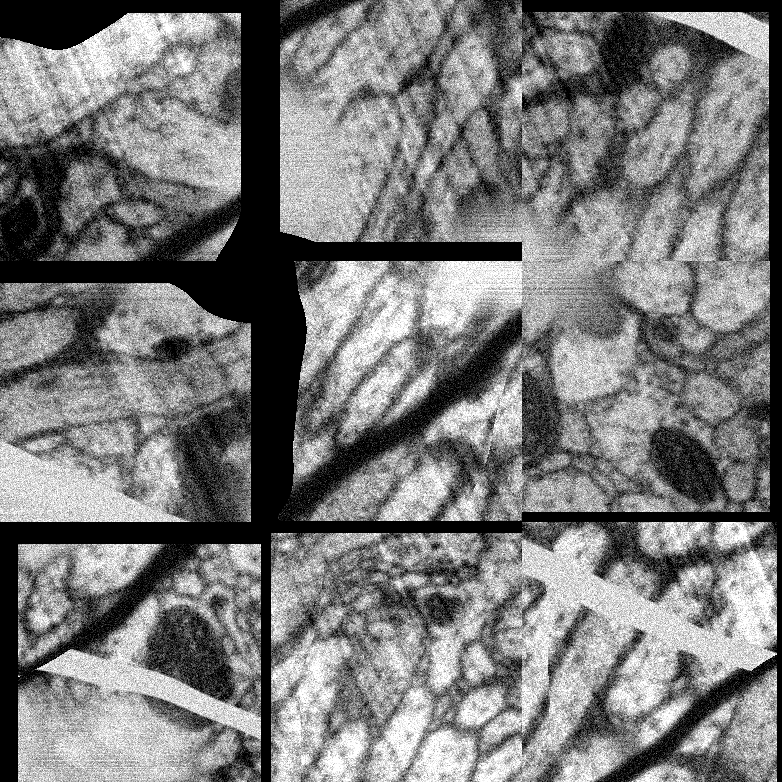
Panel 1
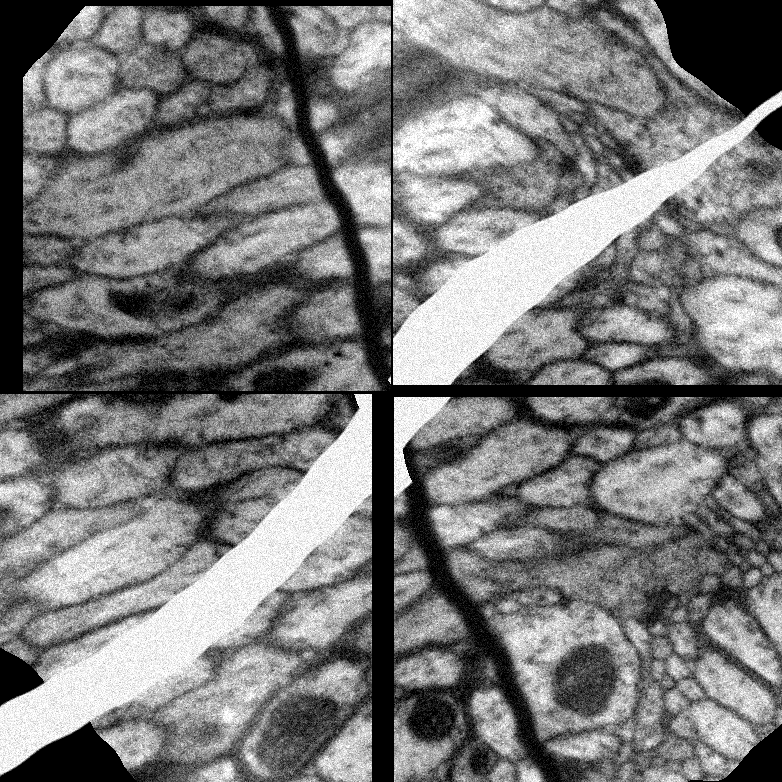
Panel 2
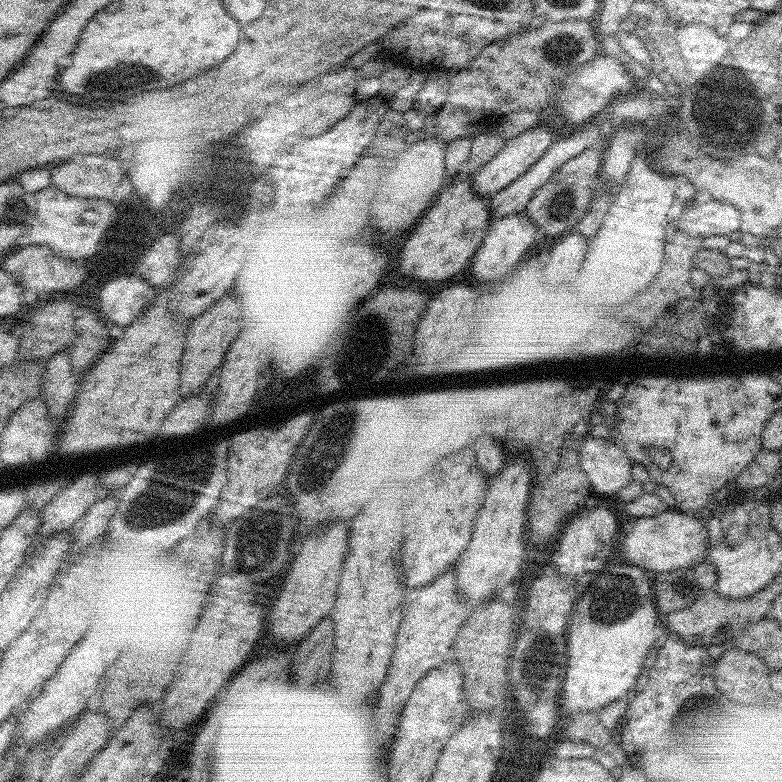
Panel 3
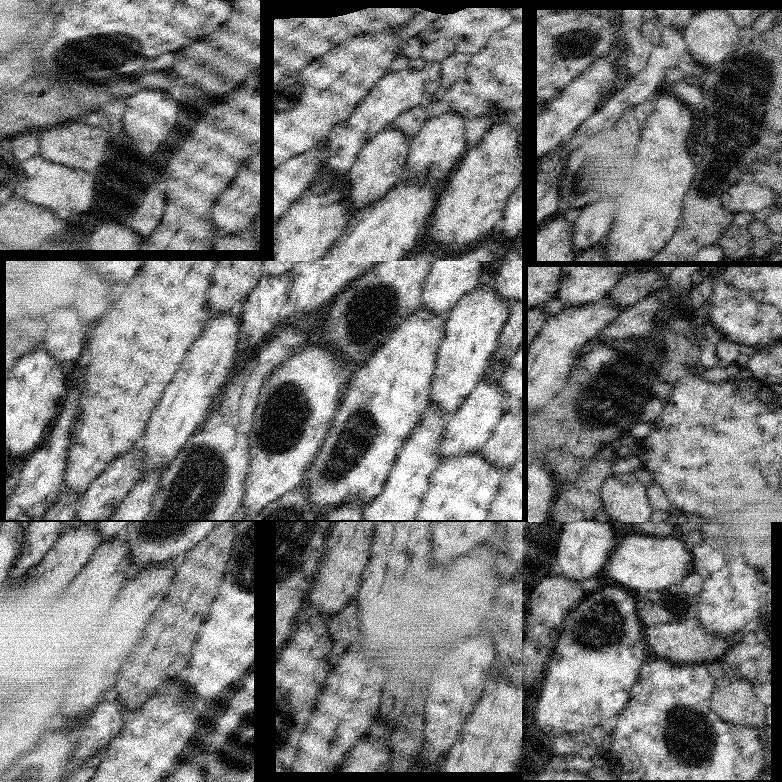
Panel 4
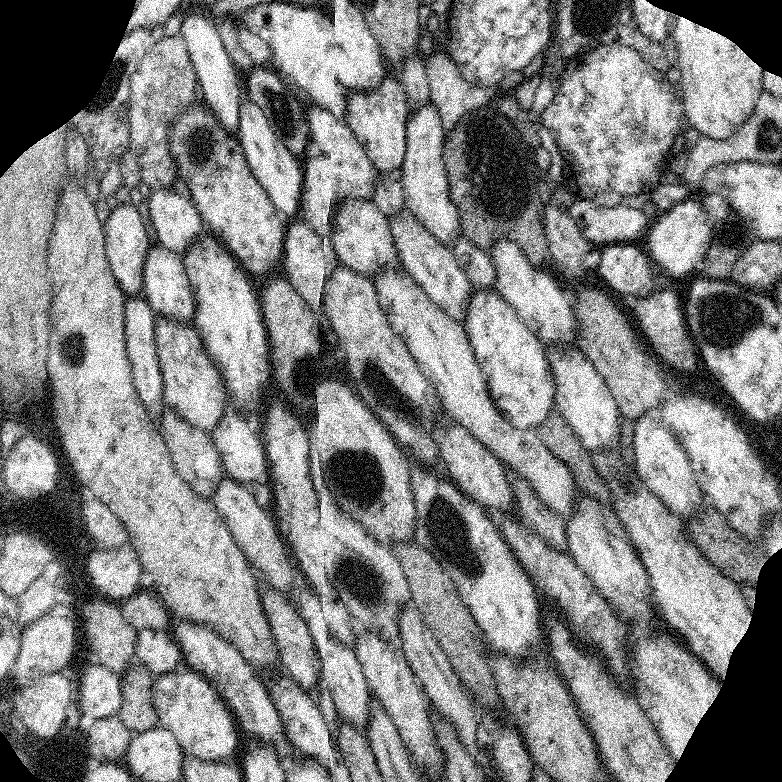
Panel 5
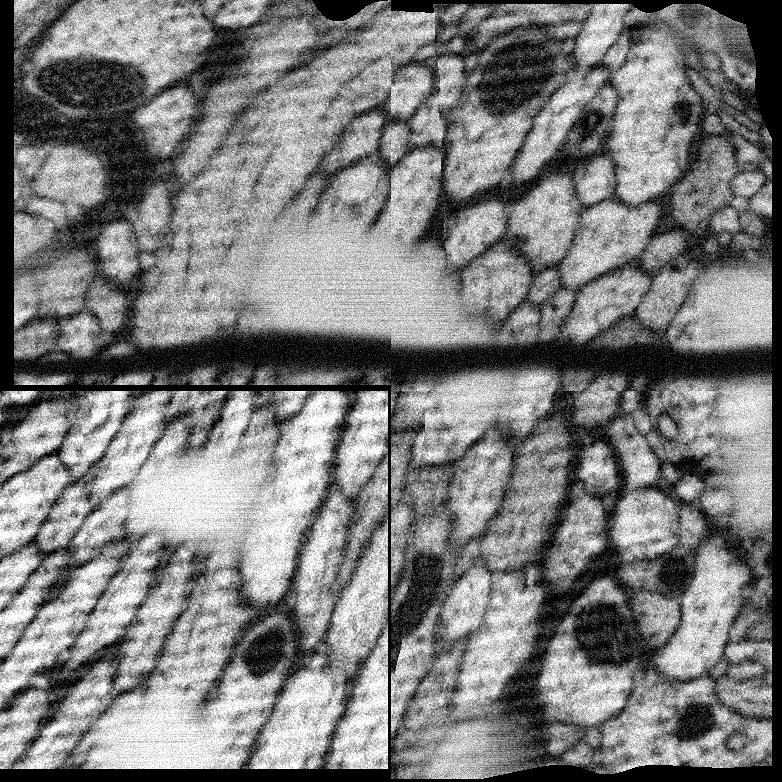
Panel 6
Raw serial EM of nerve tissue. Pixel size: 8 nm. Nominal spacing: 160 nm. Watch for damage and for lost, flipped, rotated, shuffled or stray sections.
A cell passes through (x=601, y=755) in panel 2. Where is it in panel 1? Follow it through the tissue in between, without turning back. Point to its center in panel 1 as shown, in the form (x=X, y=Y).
(x=224, y=750)

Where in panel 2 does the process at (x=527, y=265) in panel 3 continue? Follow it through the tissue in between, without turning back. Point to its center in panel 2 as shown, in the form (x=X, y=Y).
(x=517, y=452)

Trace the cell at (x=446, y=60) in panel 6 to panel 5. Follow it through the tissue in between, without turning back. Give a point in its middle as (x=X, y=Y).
(x=178, y=224)

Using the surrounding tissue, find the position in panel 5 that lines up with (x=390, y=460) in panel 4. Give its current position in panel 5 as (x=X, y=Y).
(x=451, y=411)

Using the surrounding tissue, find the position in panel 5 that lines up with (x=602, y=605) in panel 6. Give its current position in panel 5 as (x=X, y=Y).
(x=720, y=315)

